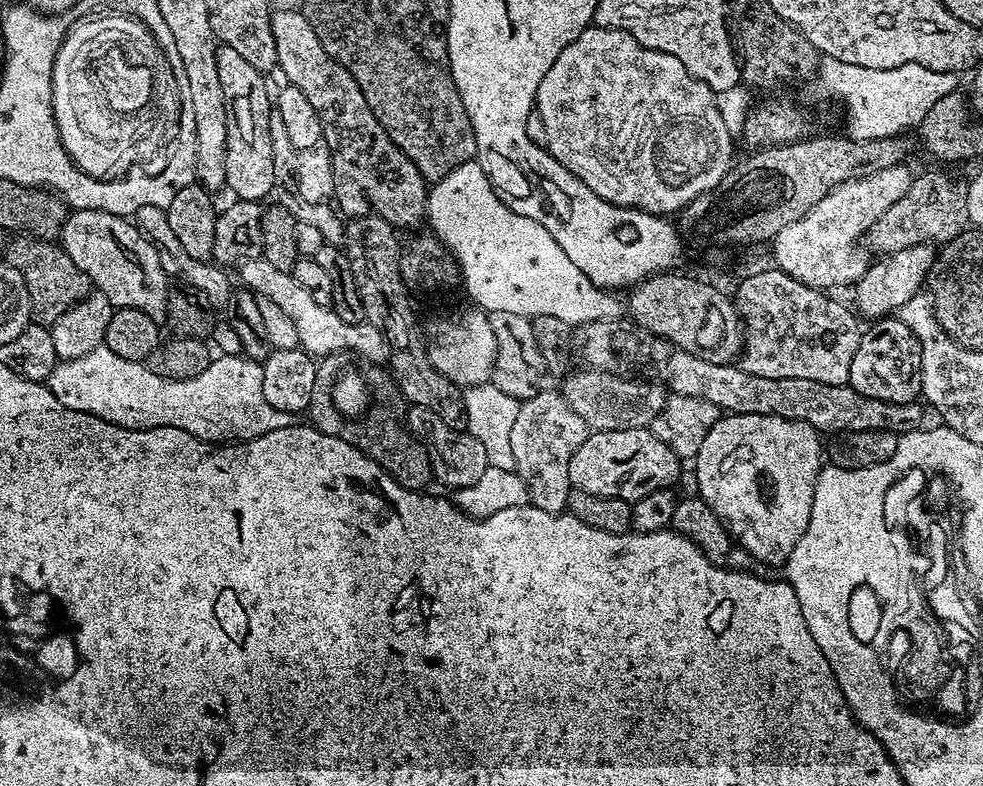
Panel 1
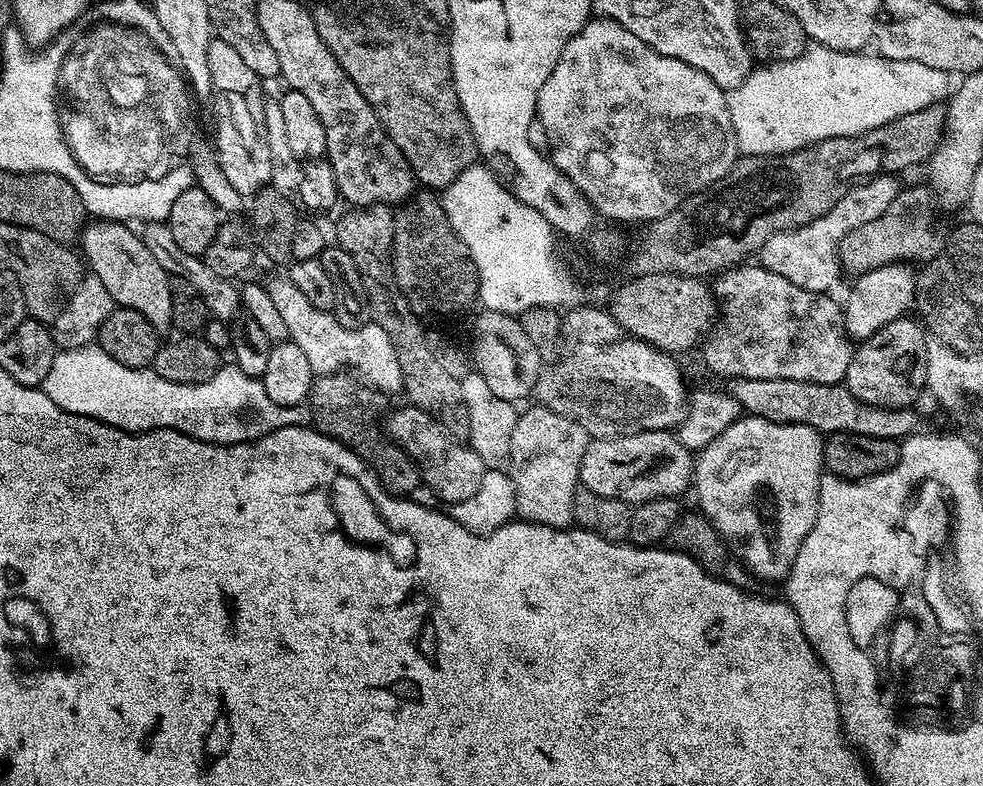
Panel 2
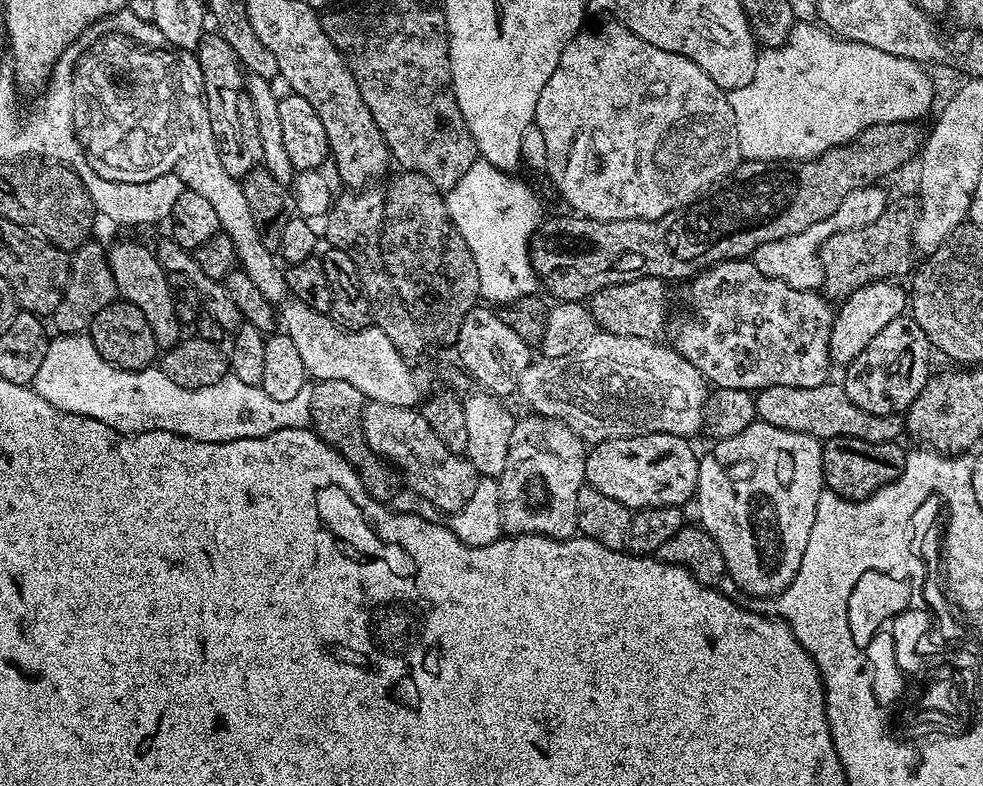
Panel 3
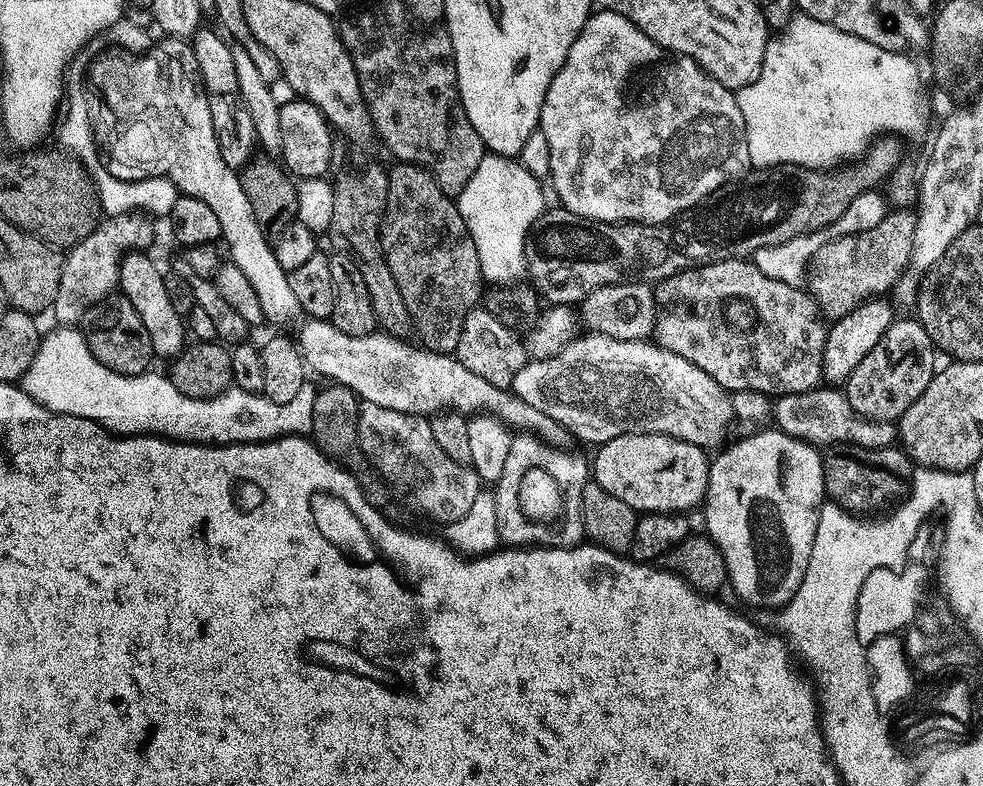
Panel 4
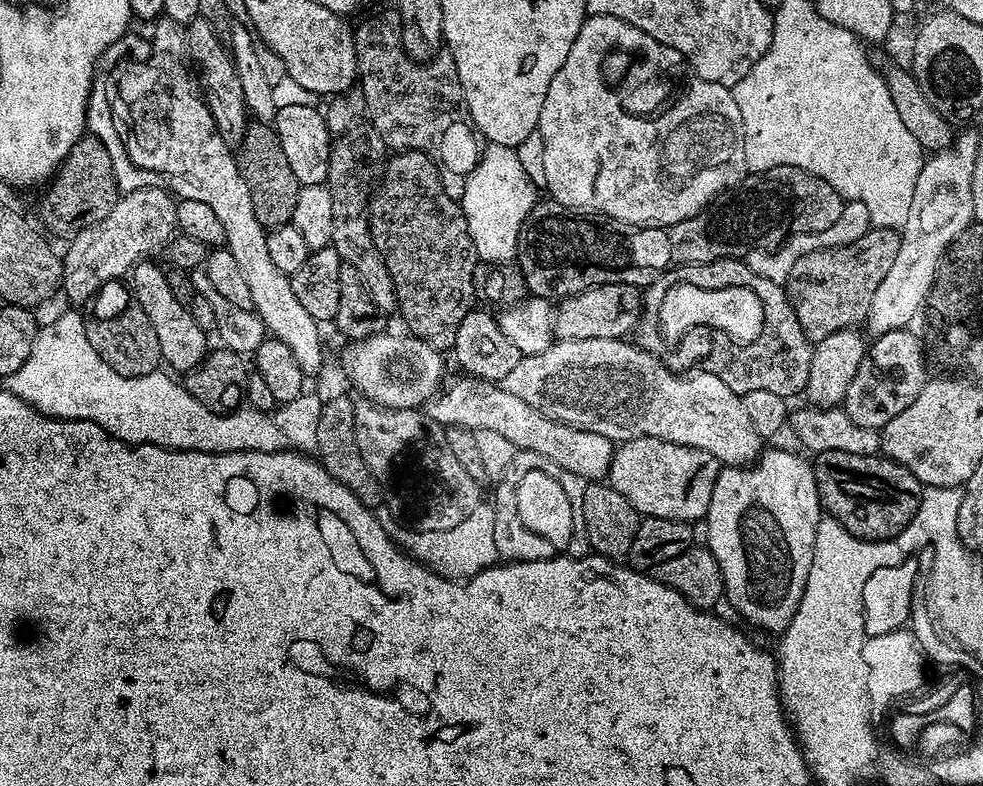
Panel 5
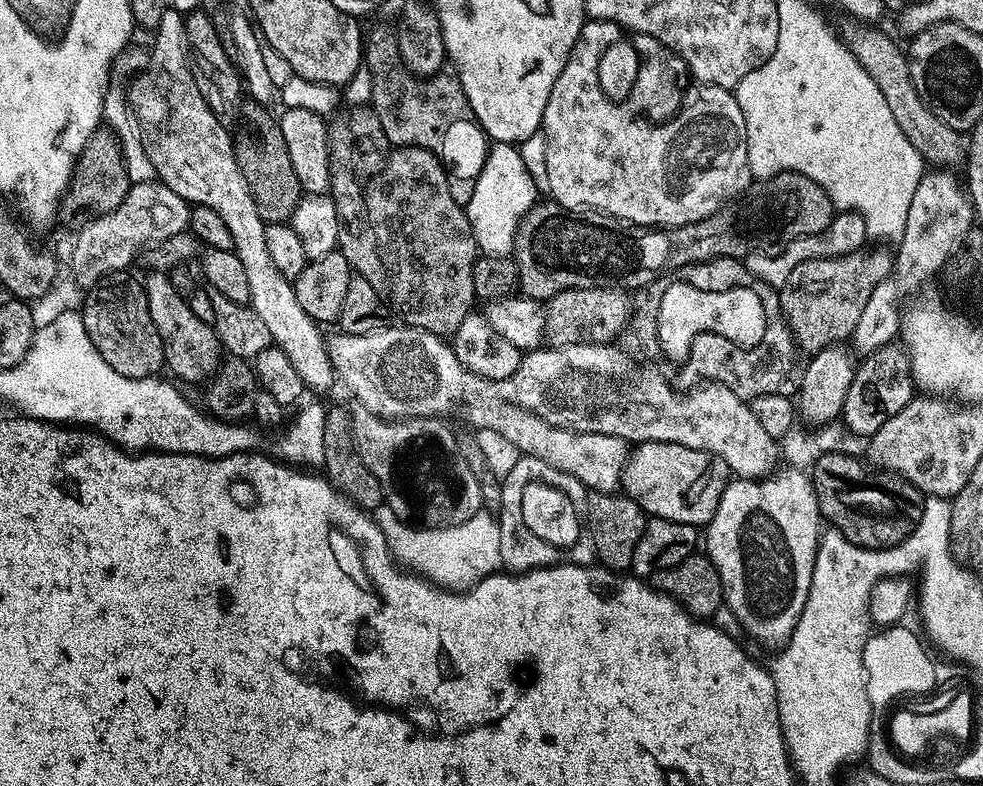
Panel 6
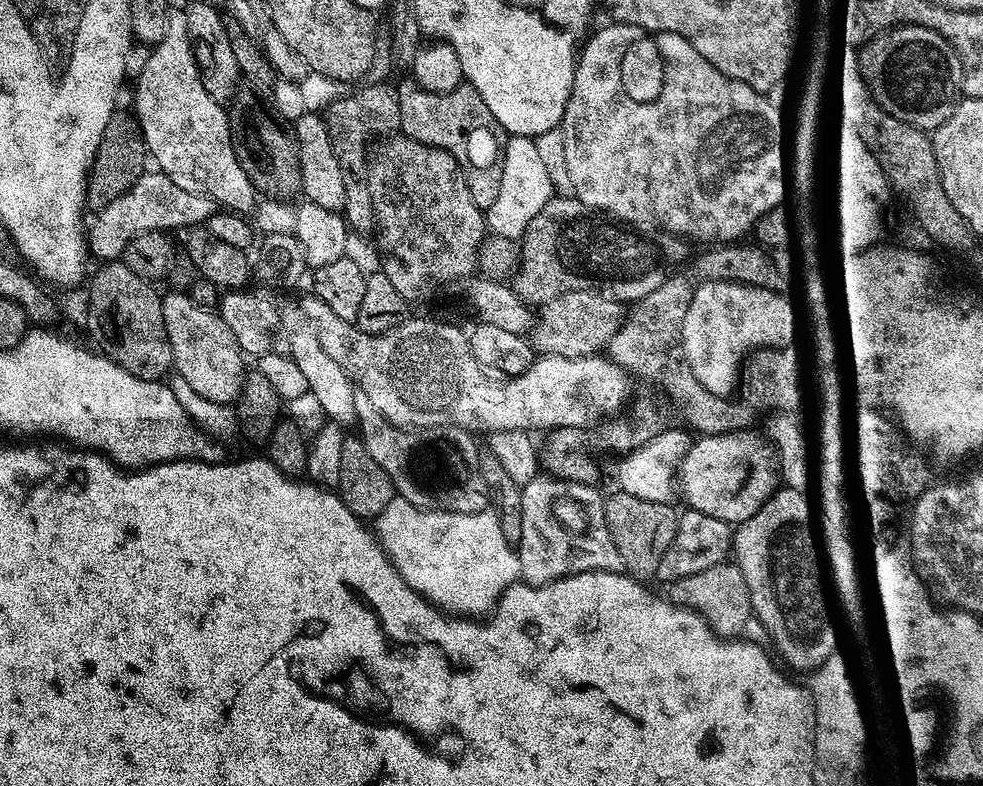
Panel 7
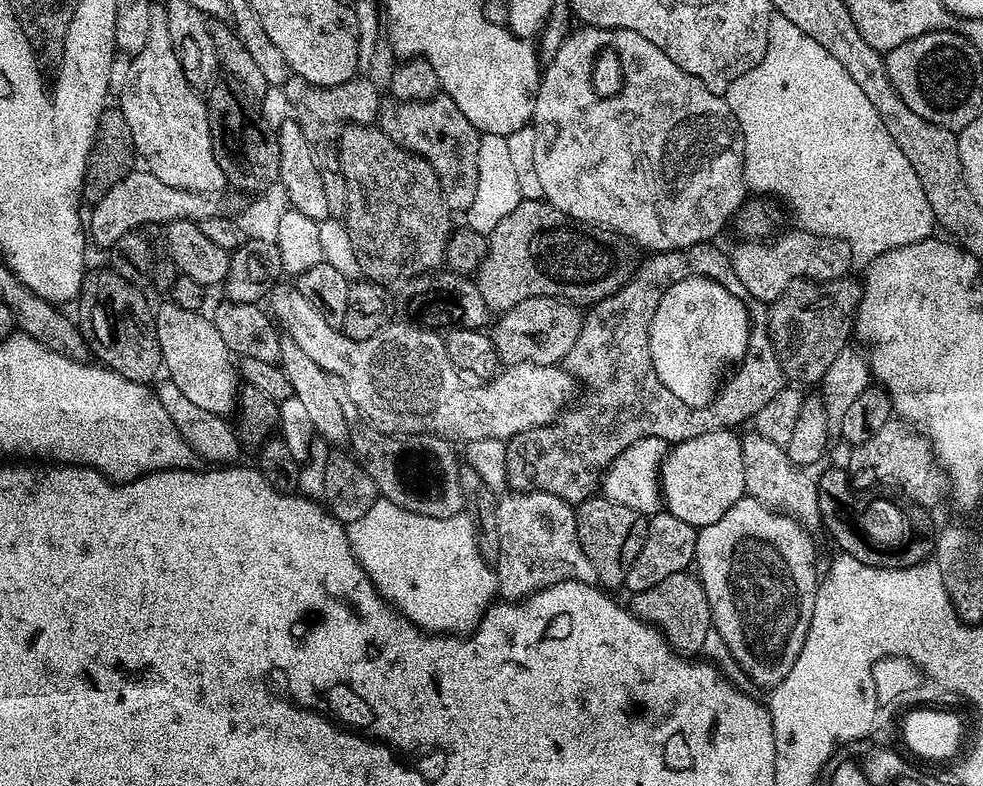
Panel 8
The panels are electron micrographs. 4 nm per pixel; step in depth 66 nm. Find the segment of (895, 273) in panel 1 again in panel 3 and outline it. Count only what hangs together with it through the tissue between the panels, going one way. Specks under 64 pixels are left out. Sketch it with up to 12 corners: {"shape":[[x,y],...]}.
{"shape":[[862,286],[835,309],[830,356],[847,367],[894,318],[907,291]]}

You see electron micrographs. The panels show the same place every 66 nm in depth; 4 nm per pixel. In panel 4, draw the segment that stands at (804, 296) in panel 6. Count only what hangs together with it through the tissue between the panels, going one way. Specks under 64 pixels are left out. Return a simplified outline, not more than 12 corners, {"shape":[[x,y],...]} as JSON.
{"shape":[[915,211],[825,239],[806,291],[825,321],[893,291]]}

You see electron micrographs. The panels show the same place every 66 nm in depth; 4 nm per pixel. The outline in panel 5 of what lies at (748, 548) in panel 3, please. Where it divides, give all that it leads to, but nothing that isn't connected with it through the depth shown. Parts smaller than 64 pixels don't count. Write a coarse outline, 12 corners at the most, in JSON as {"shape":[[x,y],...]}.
{"shape":[[784,448],[721,467],[706,546],[745,621],[783,633],[822,519]]}

